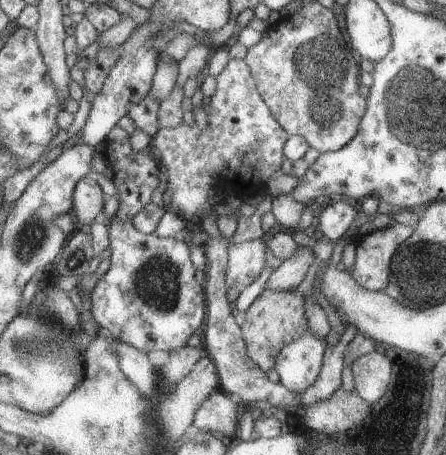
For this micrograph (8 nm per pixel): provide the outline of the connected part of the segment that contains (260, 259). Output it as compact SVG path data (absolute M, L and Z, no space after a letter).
M264 238L233 244L227 239L225 290L242 290L257 278L265 262Z

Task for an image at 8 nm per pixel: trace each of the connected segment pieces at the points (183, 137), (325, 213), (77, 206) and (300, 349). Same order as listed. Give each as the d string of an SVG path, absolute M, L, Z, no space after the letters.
M231 59L216 77L215 94L210 96L206 112L207 128L179 124L175 128L159 128L150 142L157 152L162 169L165 201L177 208L186 220L197 220L214 212L209 204L209 190L229 190L237 198L265 192L265 182L280 169L285 159L283 147L288 134L273 120L261 100L255 80L243 59Z
M347 201L325 205L317 220L323 239L336 241L350 227L356 214Z
M94 175L79 178L73 188L72 204L75 211L76 220L80 224L88 224L104 208L105 194L97 185Z
M309 329L299 340L288 342L277 353L274 364L279 382L291 392L305 392L317 380L327 345L325 340L315 338Z

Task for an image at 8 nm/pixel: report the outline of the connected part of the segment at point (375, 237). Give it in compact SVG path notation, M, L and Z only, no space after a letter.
M396 223L393 228L375 230L360 235L355 242L354 264L347 269L359 286L383 292L389 282L389 265L395 248L413 232L409 226Z

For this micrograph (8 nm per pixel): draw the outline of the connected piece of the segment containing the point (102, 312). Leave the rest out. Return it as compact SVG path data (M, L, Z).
M113 212L113 216L111 216L111 220L109 220L109 224L107 224L107 234L108 234L108 247L111 249L110 254L110 265L107 271L98 277L93 290L91 292L91 309L90 312L92 314L93 320L97 322L98 326L102 328L106 328L110 332L110 336L115 338L117 341L121 341L122 343L131 345L136 349L139 349L145 353L153 353L153 352L165 352L175 351L178 348L183 348L186 346L187 339L191 334L196 333L195 330L201 326L201 322L203 322L203 316L205 316L205 294L204 288L202 285L197 284L197 281L194 277L195 270L191 265L191 260L189 259L189 246L185 244L185 242L181 242L180 239L176 239L173 237L158 237L155 233L153 234L145 234L135 230L133 225L130 222L119 222L117 220L117 214Z

